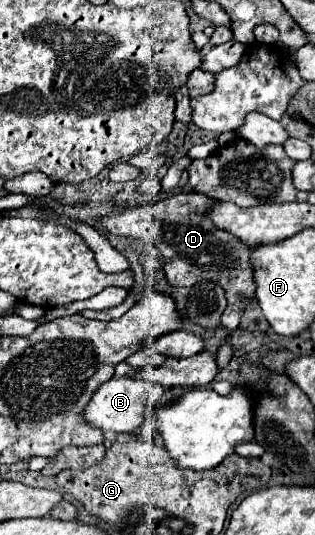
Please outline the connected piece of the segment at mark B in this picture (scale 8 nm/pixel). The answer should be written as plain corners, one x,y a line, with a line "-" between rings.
112,377
102,387
96,389
94,397
82,411
82,419
100,431
114,431
114,433
130,433
136,431
146,421
146,409
150,405
160,403
164,395
164,387
152,381
130,379
130,377

